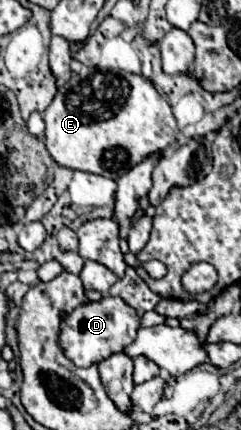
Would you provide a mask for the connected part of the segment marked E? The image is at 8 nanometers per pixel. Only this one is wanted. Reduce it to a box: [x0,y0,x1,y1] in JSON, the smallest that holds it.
[43,70,179,180]

